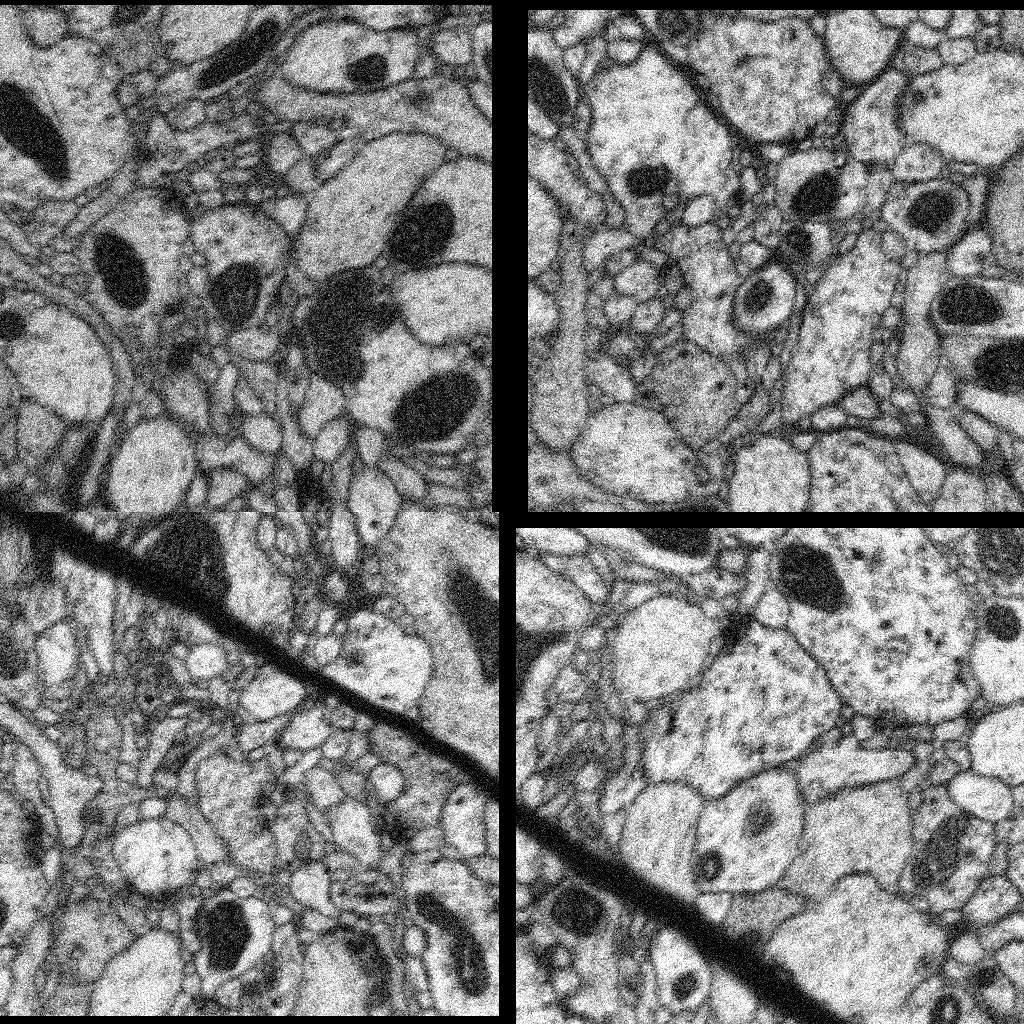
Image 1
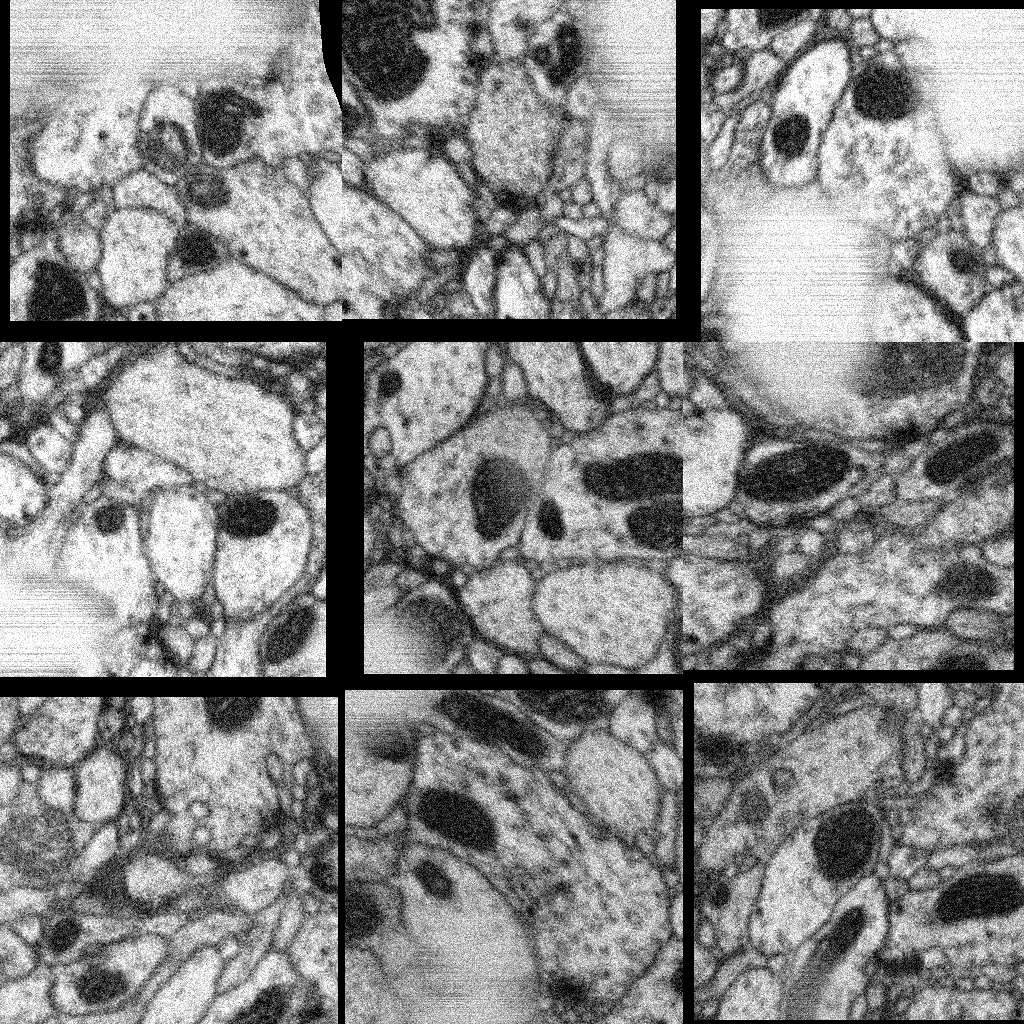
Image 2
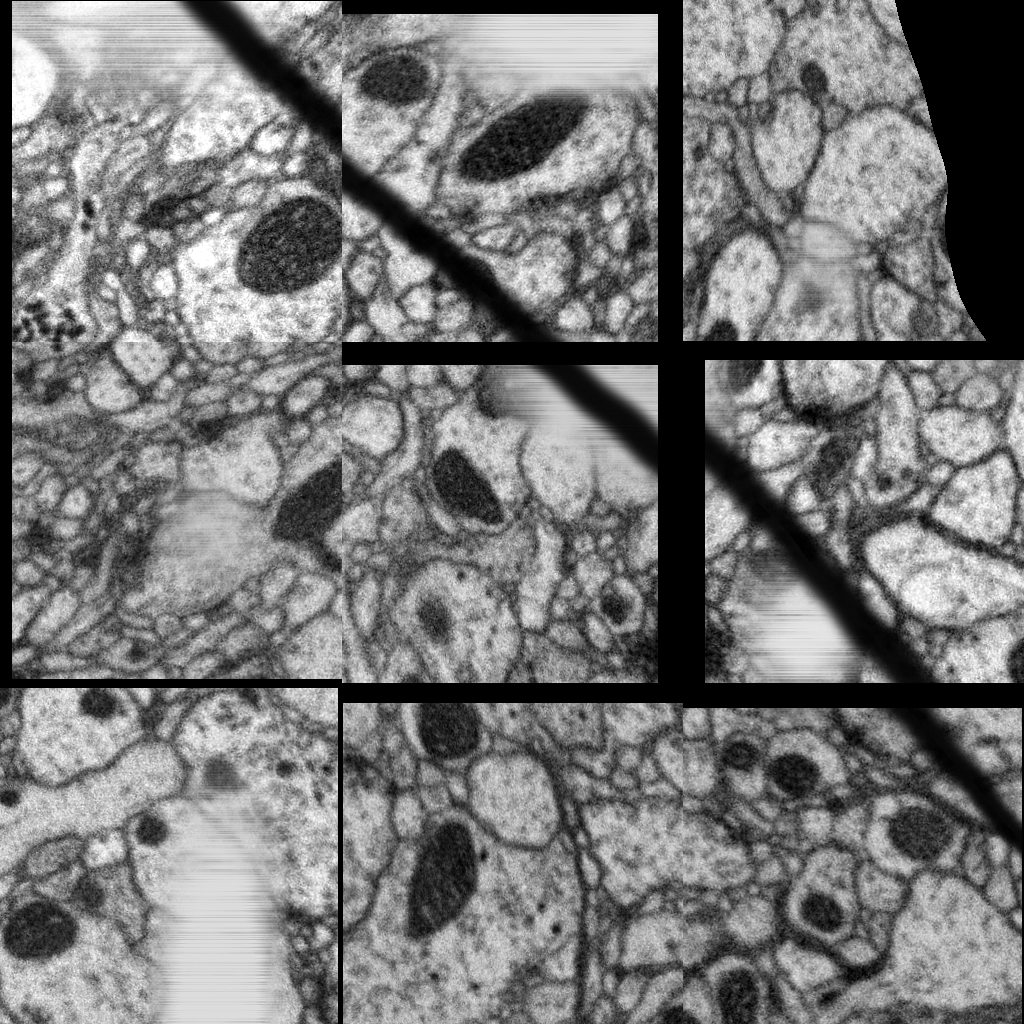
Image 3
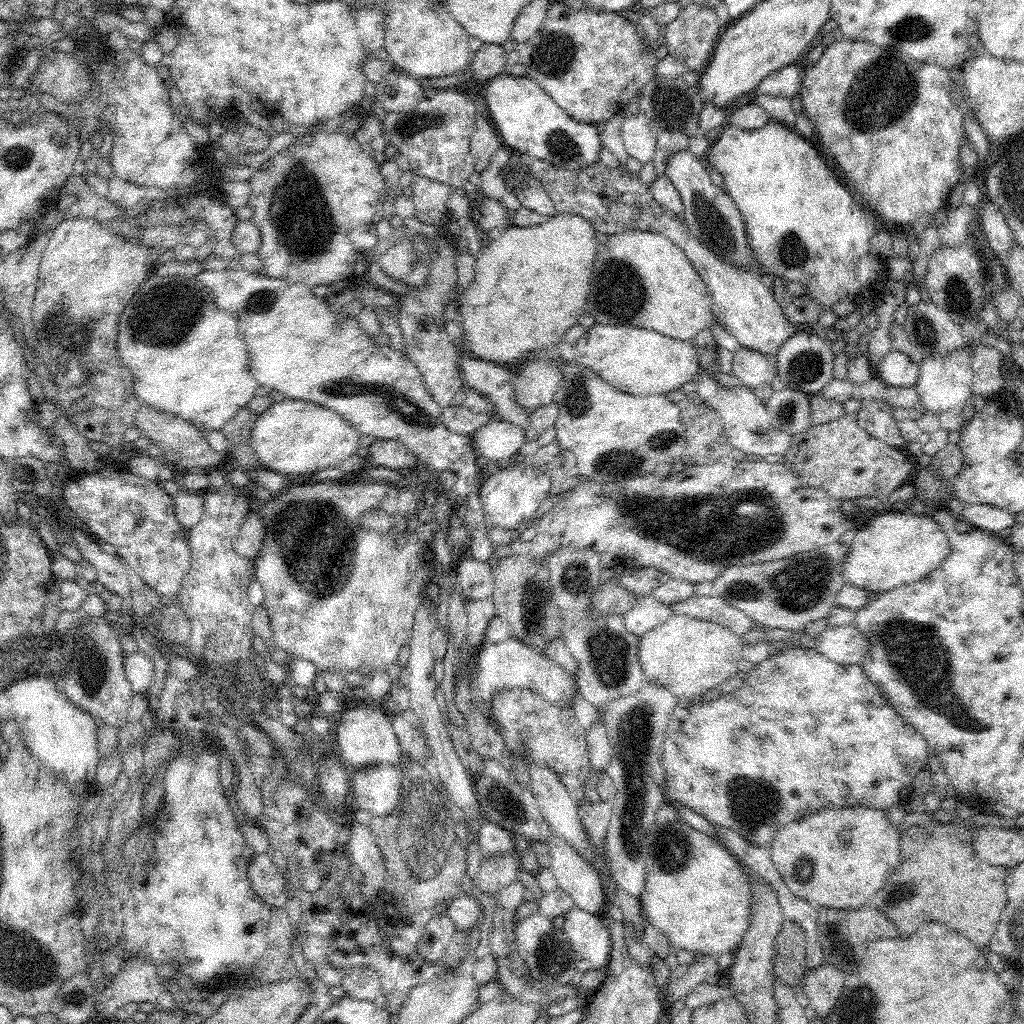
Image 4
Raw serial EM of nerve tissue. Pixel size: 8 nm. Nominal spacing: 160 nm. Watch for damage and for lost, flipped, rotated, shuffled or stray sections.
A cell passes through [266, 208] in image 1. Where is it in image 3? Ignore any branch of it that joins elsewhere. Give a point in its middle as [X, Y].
[572, 315]

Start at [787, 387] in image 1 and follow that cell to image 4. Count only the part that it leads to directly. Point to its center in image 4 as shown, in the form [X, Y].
[990, 479]

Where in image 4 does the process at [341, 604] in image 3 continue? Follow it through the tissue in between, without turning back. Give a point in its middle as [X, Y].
[646, 613]

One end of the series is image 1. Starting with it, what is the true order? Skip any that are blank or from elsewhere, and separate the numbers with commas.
1, 3, 4, 2

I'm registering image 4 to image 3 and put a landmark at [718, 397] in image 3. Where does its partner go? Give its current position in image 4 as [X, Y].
[573, 170]

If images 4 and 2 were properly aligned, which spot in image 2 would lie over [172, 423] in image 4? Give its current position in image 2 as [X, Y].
[752, 891]

